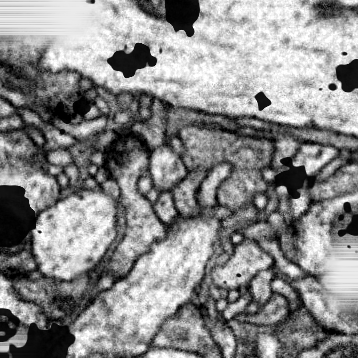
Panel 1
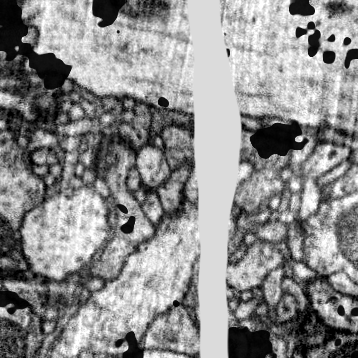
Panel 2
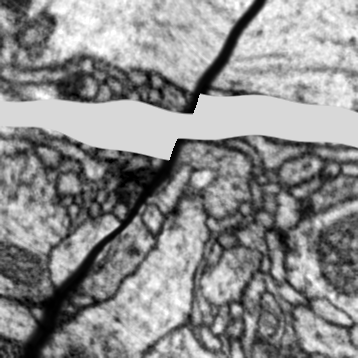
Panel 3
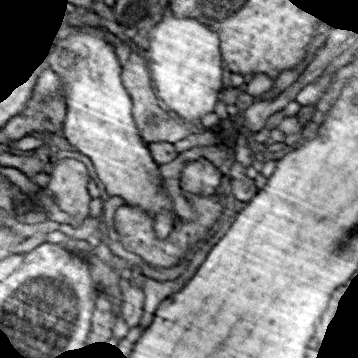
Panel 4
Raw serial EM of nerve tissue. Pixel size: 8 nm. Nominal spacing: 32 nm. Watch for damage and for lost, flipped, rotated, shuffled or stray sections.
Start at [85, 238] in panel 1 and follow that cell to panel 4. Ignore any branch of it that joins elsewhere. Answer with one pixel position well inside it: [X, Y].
[183, 59]

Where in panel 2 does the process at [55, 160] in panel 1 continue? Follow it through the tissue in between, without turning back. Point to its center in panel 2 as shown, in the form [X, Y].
[44, 157]

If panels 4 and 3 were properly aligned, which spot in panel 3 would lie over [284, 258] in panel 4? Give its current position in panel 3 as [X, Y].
[209, 40]

